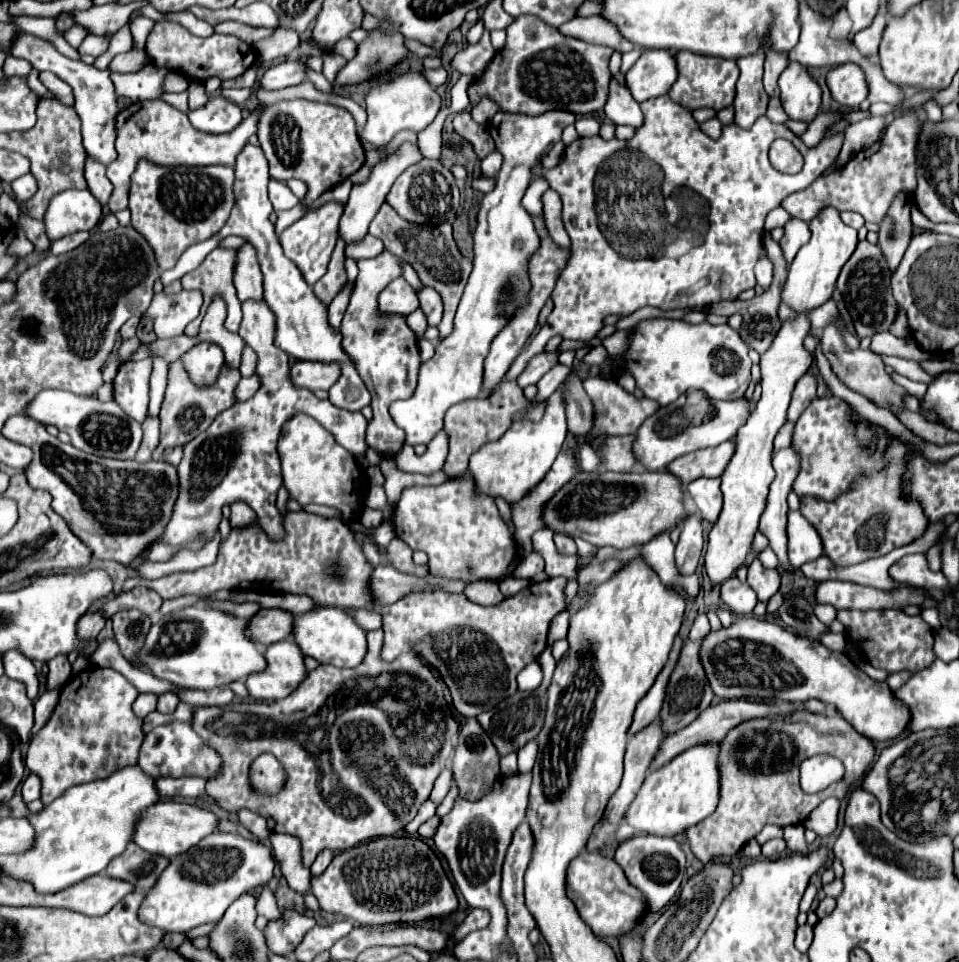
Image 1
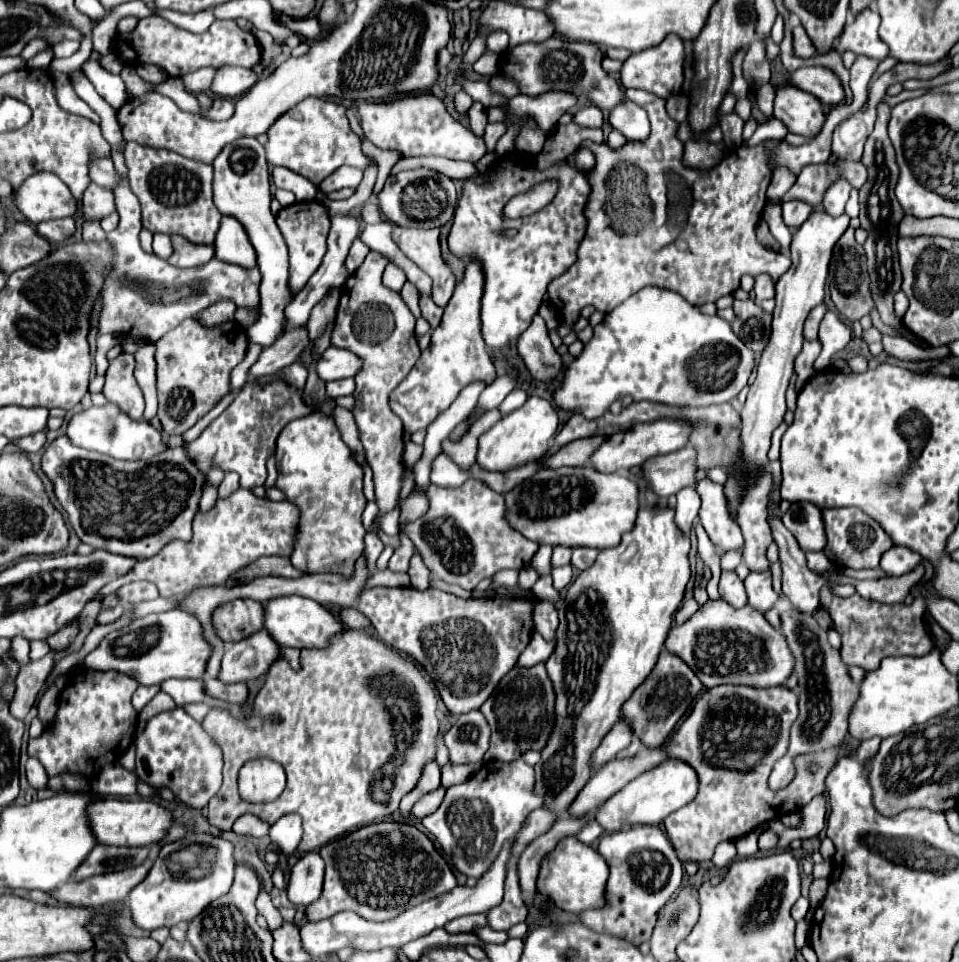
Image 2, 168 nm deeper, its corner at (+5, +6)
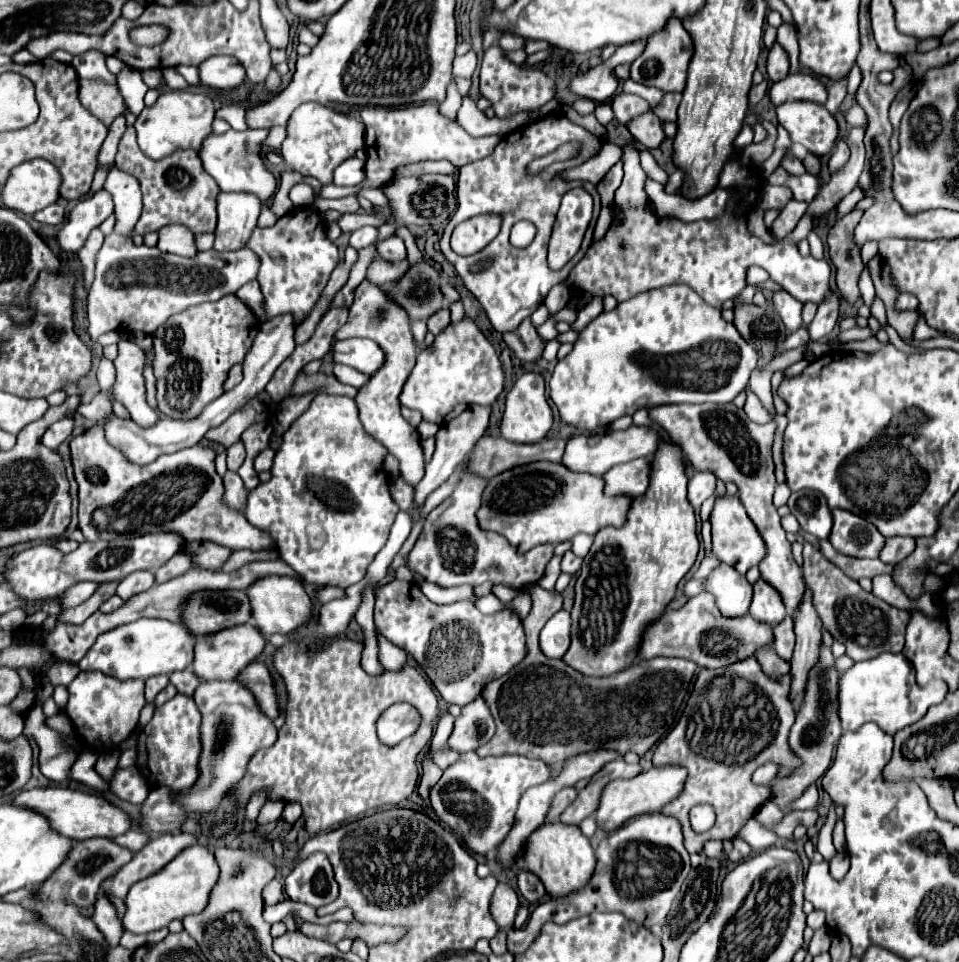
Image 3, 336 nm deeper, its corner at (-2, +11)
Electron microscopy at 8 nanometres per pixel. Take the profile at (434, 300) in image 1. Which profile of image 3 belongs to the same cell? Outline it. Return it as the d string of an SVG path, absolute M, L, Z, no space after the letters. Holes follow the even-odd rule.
M442 308L442 312L436 312L434 316L428 318L428 330L434 336L438 336L448 324L450 324L450 310L448 308Z

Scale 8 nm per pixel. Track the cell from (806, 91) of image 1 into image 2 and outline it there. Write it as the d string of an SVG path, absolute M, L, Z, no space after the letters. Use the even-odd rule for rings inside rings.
M783 83L777 89L773 115L781 119L791 133L799 133L809 139L815 137L815 133L825 121L821 101L817 101L817 97L811 97L811 93L801 91L789 83Z

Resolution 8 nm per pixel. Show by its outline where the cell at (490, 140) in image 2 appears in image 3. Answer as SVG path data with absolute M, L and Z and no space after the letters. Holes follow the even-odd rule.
M494 44L484 52L484 60L482 60L482 68L480 68L480 94L486 100L490 100L498 118L508 118L520 110L542 108L546 102L550 102L554 98L556 82L540 70L532 70L532 68L528 70L528 68L516 66L514 62L510 62L504 56L504 50L498 44Z

